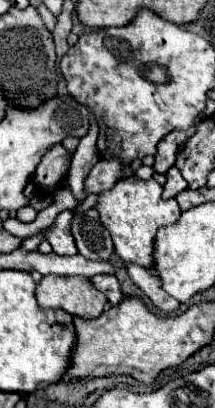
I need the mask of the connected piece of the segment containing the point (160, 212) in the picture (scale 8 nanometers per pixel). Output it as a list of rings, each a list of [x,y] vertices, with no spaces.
[[[134,175],[122,177],[112,189],[100,193],[96,211],[100,213],[102,225],[110,231],[116,255],[126,265],[140,265],[140,267],[152,267],[154,261],[154,235],[158,227],[172,225],[180,219],[180,207],[176,199],[164,201],[162,197],[162,185],[158,185],[154,179],[142,181]]]

